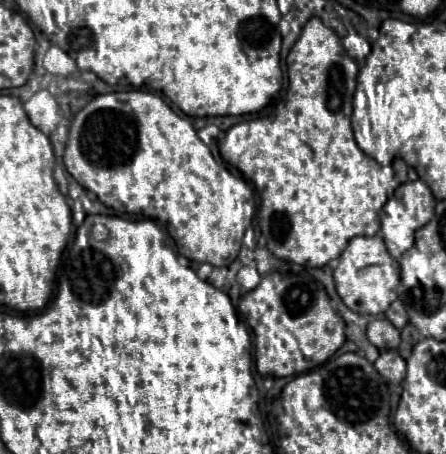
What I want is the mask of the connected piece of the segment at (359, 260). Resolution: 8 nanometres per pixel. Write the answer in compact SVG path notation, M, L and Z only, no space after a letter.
M355 236L349 240L347 248L339 256L339 266L333 270L333 278L337 294L341 296L343 304L359 314L383 314L387 306L397 300L397 284L399 284L401 268L395 266L395 260L389 256L383 236Z

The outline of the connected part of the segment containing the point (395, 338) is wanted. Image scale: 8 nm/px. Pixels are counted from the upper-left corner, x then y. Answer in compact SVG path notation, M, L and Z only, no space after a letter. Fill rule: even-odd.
M373 318L367 326L367 338L381 352L399 346L399 330L387 318Z

